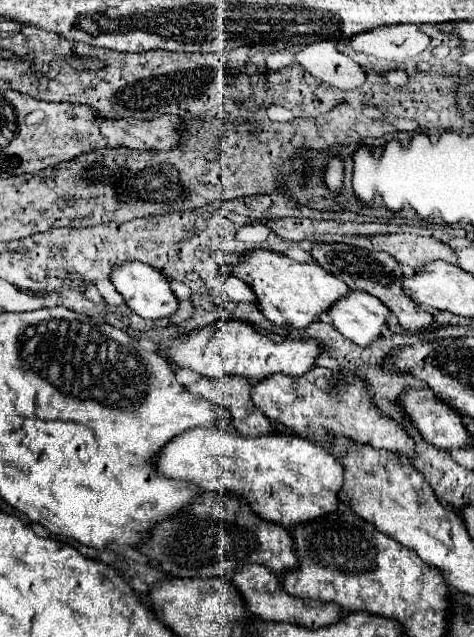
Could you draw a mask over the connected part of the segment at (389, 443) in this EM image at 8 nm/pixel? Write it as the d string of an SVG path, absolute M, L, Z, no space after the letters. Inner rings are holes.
M313 367L301 377L289 377L289 375L283 375L283 373L275 373L275 375L263 379L263 381L257 381L253 385L251 399L253 399L255 407L261 409L269 419L285 425L295 435L313 439L313 441L317 441L317 443L321 443L325 447L333 445L333 439L337 439L341 435L341 437L347 437L353 443L371 445L375 449L389 451L389 453L397 455L399 459L415 457L415 441L413 441L413 437L403 429L401 423L397 423L395 419L391 419L391 417L387 417L387 415L383 415L379 411L379 407L373 403L373 397L369 395L367 381L363 377L357 377L351 371L345 371L345 369L333 371L333 369L325 369L325 367Z

